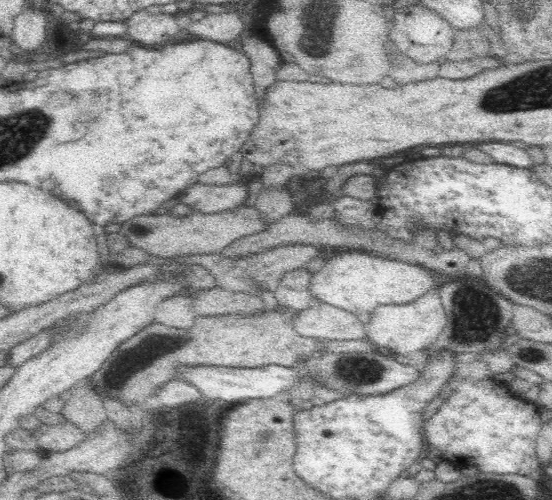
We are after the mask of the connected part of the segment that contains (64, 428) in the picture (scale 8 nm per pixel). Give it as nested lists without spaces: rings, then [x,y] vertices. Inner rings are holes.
[[[67,419],[57,425],[41,423],[40,427],[31,430],[31,434],[37,438],[41,453],[62,452],[71,449],[82,442],[87,435]]]

